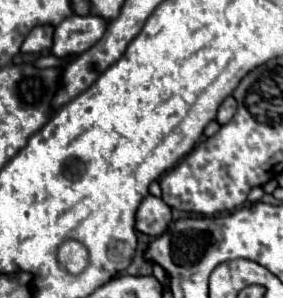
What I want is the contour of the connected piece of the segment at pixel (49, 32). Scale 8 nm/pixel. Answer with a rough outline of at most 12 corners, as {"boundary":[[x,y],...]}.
{"boundary":[[34,27],[22,43],[22,53],[50,49],[54,27]]}

